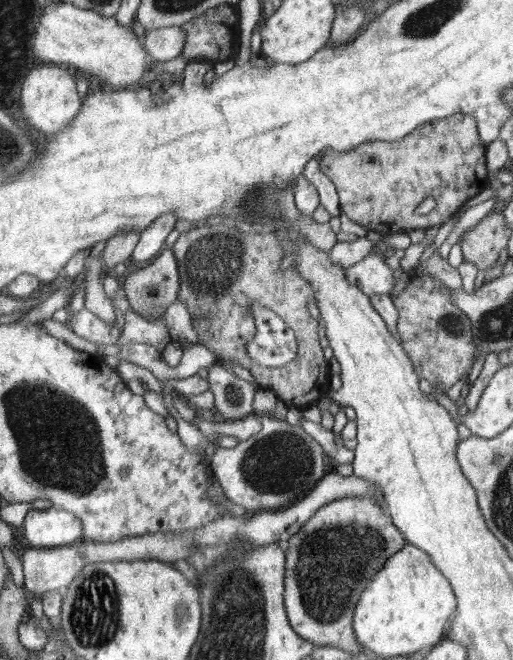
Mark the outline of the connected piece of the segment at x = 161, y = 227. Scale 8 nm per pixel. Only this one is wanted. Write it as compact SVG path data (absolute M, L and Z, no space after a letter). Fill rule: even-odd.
M174 212L163 214L158 217L150 226L146 226L140 233L140 240L134 247L131 254L131 260L135 263L150 262L152 258L156 258L165 246L166 237L174 229L178 216Z

